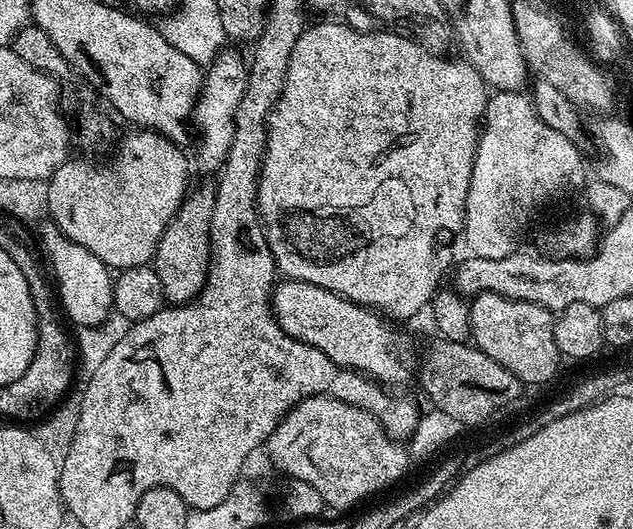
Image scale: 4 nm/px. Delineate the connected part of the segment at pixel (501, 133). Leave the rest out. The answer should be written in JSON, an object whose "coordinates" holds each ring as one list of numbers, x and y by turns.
{"coordinates":[[494,91,486,100,472,181,466,198,464,240,475,259,499,259,515,254,530,223,530,207,561,189,582,171,579,144,552,125,544,125,522,91]]}

